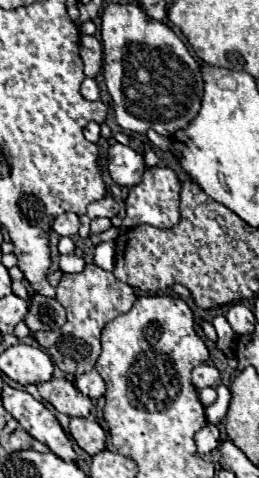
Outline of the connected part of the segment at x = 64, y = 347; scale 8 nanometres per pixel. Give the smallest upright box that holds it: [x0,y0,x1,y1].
[36,264,136,376]

